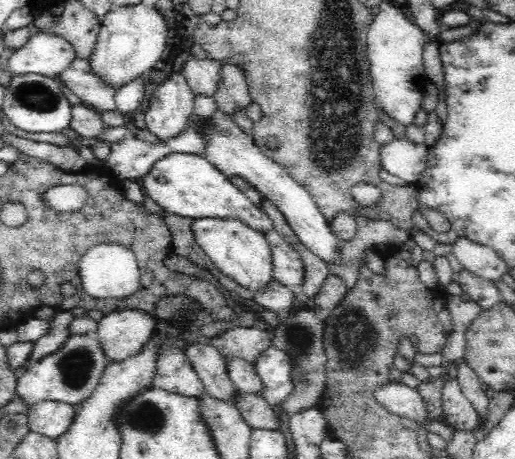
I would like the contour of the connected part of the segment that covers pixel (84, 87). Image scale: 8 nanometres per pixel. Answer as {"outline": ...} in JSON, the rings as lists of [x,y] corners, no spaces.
{"outline":[[[74,57],[70,64],[53,76],[54,82],[76,94],[82,104],[94,106],[96,112],[114,111],[115,92],[95,78],[89,62],[82,57]]]}

